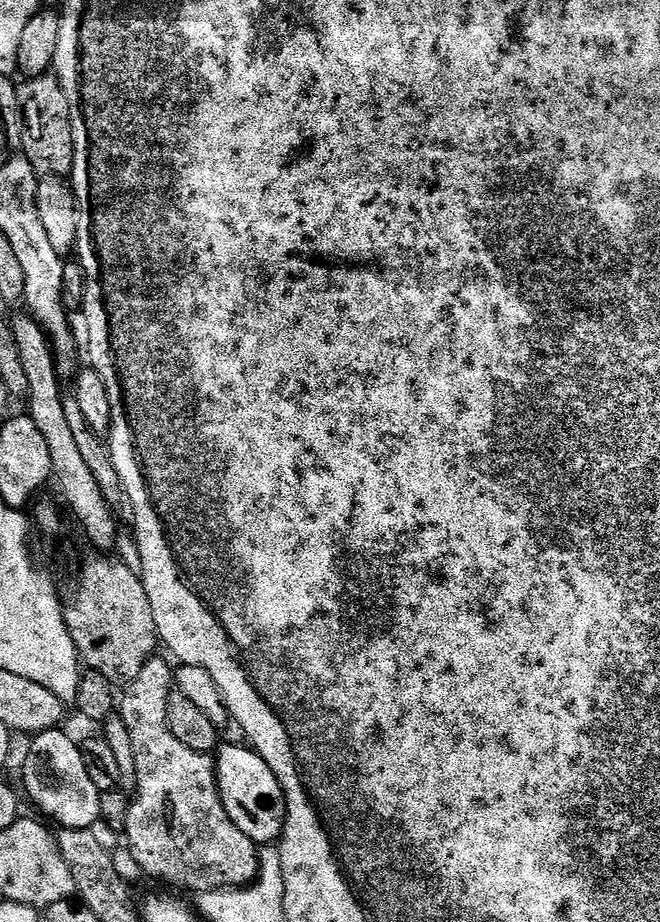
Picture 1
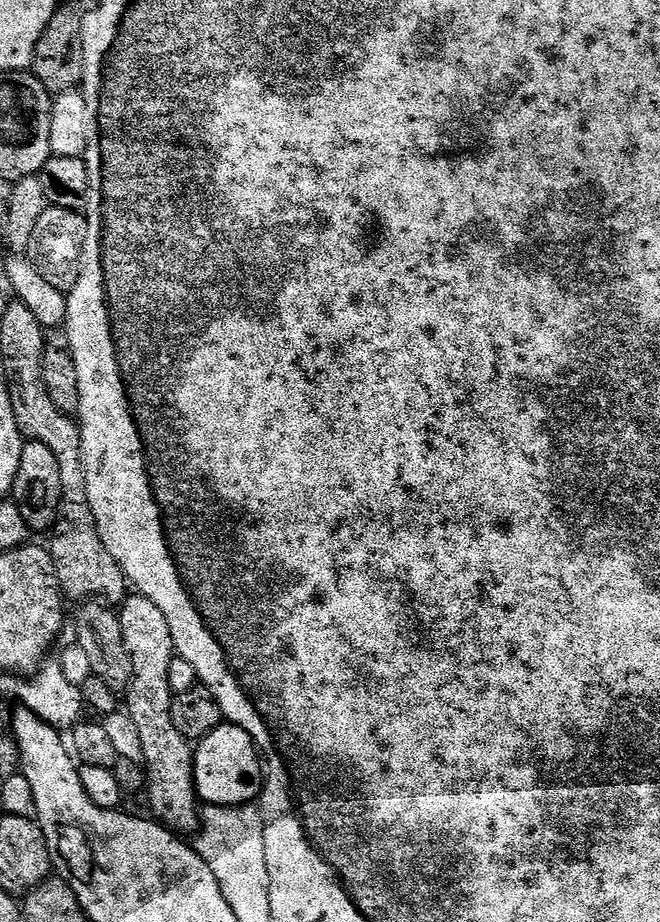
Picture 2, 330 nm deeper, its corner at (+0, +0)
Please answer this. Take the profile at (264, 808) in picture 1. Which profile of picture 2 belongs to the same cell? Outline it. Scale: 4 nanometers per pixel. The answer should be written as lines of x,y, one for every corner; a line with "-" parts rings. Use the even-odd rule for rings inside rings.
221,722
204,740
195,745
196,794
208,806
234,808
259,801
264,790
266,768
256,744
237,724

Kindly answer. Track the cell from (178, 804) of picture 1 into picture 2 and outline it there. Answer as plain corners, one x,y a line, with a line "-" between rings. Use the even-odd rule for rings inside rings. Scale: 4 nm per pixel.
132,594
119,605
118,615
122,626
122,642
126,642
126,650
130,654
130,662
134,666
132,681
126,693
128,705
126,711
130,718
134,718
134,727
142,738
143,766
146,773
146,797
152,807
151,815
165,828
177,833
195,833
200,827
202,819
202,801
196,794
196,775
194,766
196,758
193,745
174,726
174,718
170,718
170,706
174,693
170,690
170,662
176,655
174,638
170,634
170,625
162,610
150,602
150,598
139,594

